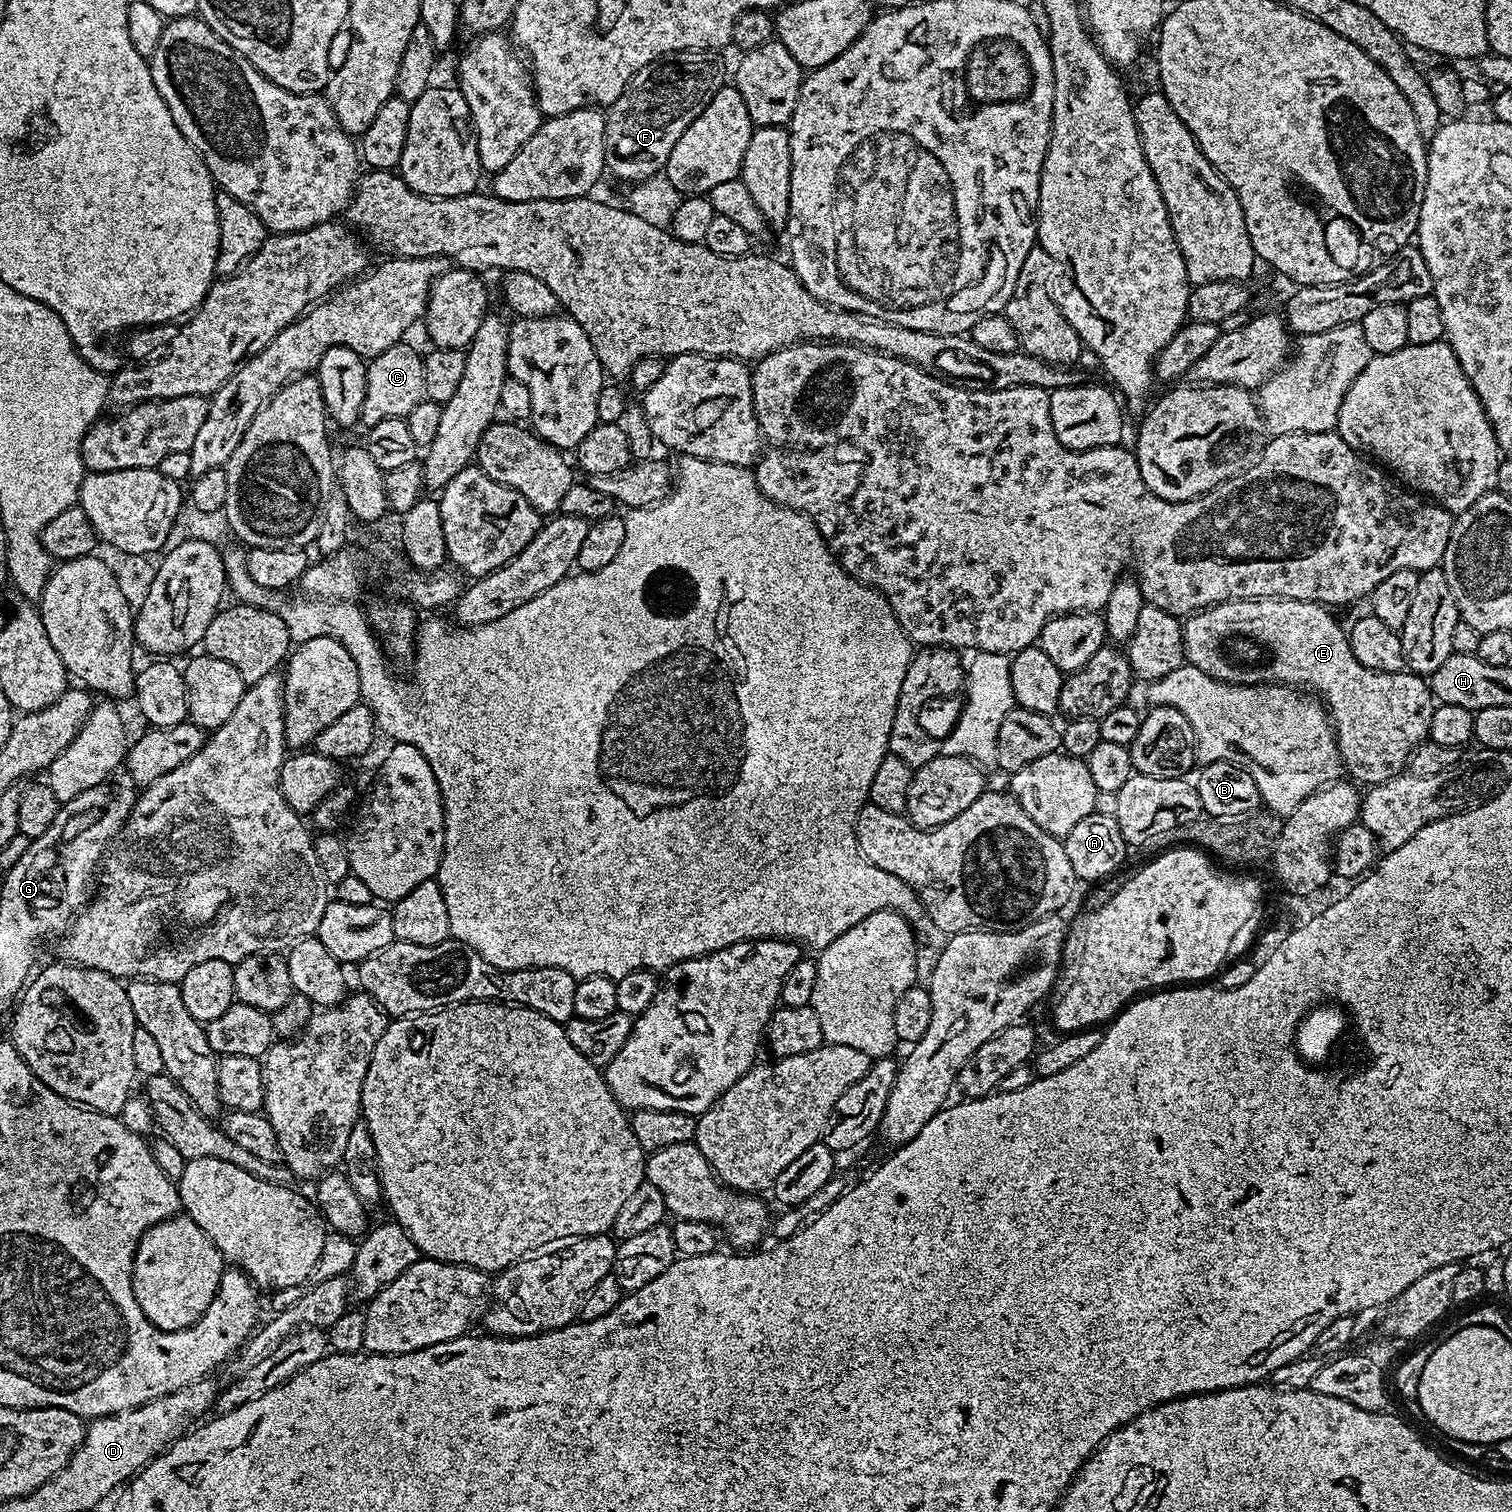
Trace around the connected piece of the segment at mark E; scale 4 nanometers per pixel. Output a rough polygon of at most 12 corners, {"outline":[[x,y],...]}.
{"outline":[[1231,600],[1182,624],[1227,684],[1311,690],[1360,786],[1401,775],[1434,697],[1375,672],[1322,604]]}

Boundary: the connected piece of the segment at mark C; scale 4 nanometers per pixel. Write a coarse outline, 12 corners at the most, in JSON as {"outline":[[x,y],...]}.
{"outline":[[408,342],[367,361],[360,424],[407,418],[426,398]]}

